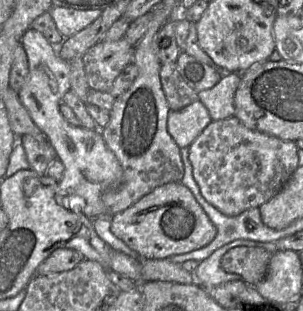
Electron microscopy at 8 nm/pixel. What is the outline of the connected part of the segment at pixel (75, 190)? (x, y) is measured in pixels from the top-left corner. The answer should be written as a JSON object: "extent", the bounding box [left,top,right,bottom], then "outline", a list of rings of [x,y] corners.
{"extent":[18,28,123,220],"outline":[[[28,28],[20,43],[28,59],[28,75],[18,92],[23,106],[35,124],[47,135],[56,157],[64,165],[59,192],[66,198],[68,208],[81,212],[90,220],[106,216],[102,195],[122,181],[123,170],[112,151],[106,146],[101,130],[89,130],[70,125],[59,110],[63,96],[71,89],[70,64],[58,55],[56,49],[42,33]]]}

